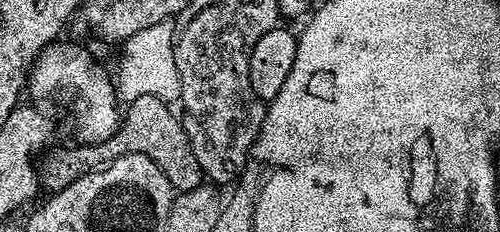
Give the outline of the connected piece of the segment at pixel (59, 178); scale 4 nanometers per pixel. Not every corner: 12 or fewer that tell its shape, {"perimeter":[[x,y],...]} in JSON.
{"perimeter":[[151,94],[128,101],[115,134],[50,147],[52,194],[127,154],[159,165],[177,192],[203,173],[182,117]]}

